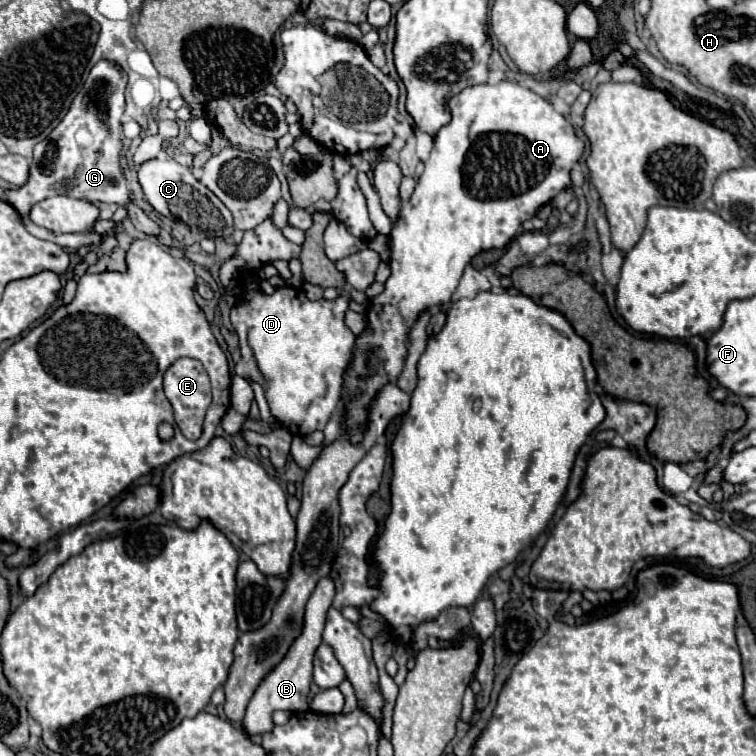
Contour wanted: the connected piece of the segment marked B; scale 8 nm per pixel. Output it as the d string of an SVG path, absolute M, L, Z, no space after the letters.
M325 576L317 582L317 588L313 590L307 606L305 606L305 616L303 616L303 630L301 636L297 640L293 640L293 644L289 646L289 652L283 656L281 664L277 664L273 668L273 672L269 672L269 676L265 676L265 680L259 684L257 692L253 694L245 718L243 718L243 728L249 736L255 734L265 734L273 728L273 720L271 720L271 712L273 710L293 710L293 712L303 712L307 710L307 696L309 696L309 686L313 680L313 654L317 650L317 646L321 644L321 634L323 634L323 626L325 626L325 616L327 610L333 604L333 596L335 596L335 584L331 576Z

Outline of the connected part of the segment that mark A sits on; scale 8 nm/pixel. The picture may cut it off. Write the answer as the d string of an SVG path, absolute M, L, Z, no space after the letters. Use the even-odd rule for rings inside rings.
M488 79L485 84L469 86L469 88L461 90L459 94L455 94L455 96L449 100L449 106L451 106L451 116L453 116L453 118L451 118L451 122L449 122L447 126L443 126L443 128L437 132L437 136L435 136L435 146L433 146L433 150L431 150L431 154L429 154L429 160L425 162L425 170L423 170L423 174L421 174L421 178L419 178L419 182L417 182L417 186L415 186L415 192L413 192L411 200L409 200L407 204L403 204L403 208L401 208L401 218L393 224L393 230L391 230L391 234L389 234L389 248L391 248L389 266L391 266L391 276L389 276L389 280L385 282L385 292L379 294L379 296L375 296L375 298L371 300L371 304L369 304L369 310L367 310L369 328L367 328L367 332L365 332L363 336L357 338L357 348L355 348L355 352L353 352L353 362L349 364L349 370L347 370L347 376L345 376L345 384L343 384L343 402L345 402L345 408L347 408L347 412L345 412L345 428L351 430L351 442L353 442L353 444L361 442L361 432L357 432L357 430L359 430L359 426L365 426L365 424L367 424L367 406L369 406L369 402L373 400L373 396L377 394L377 390L379 390L383 384L391 382L393 378L397 378L397 376L401 374L403 356L407 354L407 348L405 348L405 344L407 344L407 334L409 334L413 322L417 320L419 312L423 312L425 308L433 308L433 306L441 306L441 304L449 302L451 296L453 296L453 292L457 290L457 284L459 284L459 280L461 280L461 276L463 276L465 266L471 262L473 256L477 256L479 252L491 250L491 248L505 248L505 246L517 236L517 232L519 232L519 228L521 228L521 224L523 224L525 220L531 220L543 204L547 204L547 202L549 202L553 196L557 196L561 190L569 188L569 186L571 186L571 168L573 168L573 164L579 162L579 158L581 158L583 152L585 152L585 142L575 134L575 130L573 130L573 126L567 122L567 118L561 116L559 112L555 112L549 100L541 98L539 94L535 94L535 92L529 90L529 88L519 86L517 82L501 80L501 82L493 84L493 80ZM493 184L505 184L505 190L497 190L497 186L493 186Z

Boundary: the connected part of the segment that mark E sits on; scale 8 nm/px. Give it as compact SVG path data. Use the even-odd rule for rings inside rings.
M179 358L165 372L163 388L165 388L165 396L173 404L175 422L177 422L181 434L189 436L189 438L199 438L201 432L203 432L201 422L205 420L205 412L207 412L207 408L211 404L211 386L209 386L209 376L207 376L203 364L199 360L193 360L193 358ZM185 422L189 422L189 424L185 426Z

